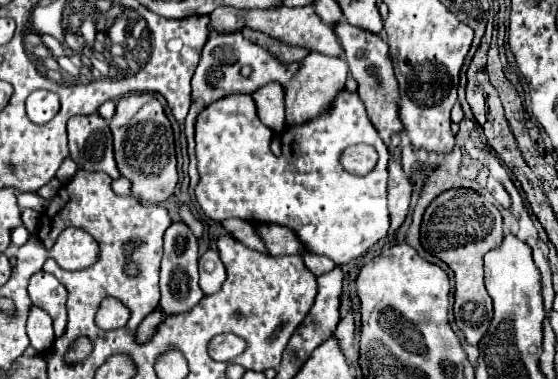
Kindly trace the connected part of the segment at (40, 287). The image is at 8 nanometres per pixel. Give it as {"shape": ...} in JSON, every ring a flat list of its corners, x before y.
{"shape":[[44,274,46,280,36,280,34,276,30,278,30,298,32,304,42,308,44,312,48,312,54,320,54,334,56,338,60,338,60,334,64,334,66,330,66,288,50,274]]}

